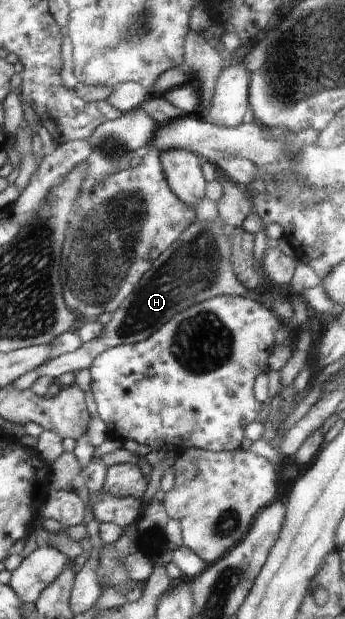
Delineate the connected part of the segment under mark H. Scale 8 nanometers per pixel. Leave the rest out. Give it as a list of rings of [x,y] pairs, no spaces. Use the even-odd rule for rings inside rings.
[[[196,219],[181,232],[176,240],[177,243],[171,244],[165,253],[153,260],[151,267],[139,279],[136,288],[112,312],[111,320],[104,325],[99,336],[82,343],[79,349],[71,353],[58,355],[42,363],[36,367],[39,375],[57,379],[67,372],[76,374],[79,370],[88,370],[91,363],[107,349],[143,341],[180,311],[218,295],[248,297],[265,302],[280,321],[286,324],[294,314],[291,303],[287,301],[286,291],[262,296],[245,289],[232,271],[231,241],[227,237],[227,229],[219,219],[215,223],[205,223]],[[175,255],[185,255],[185,257],[175,257]]]

